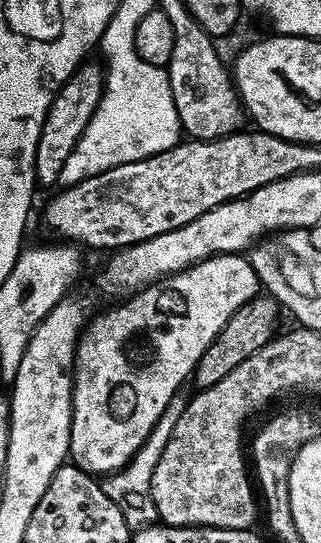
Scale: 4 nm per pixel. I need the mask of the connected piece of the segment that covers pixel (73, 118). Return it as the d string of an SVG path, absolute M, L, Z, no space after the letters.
M84 62L76 68L73 75L55 91L53 102L47 111L45 122L41 126L41 138L37 138L37 154L35 155L35 178L40 185L59 184L61 169L69 154L77 146L81 134L85 134L85 126L89 126L89 118L99 108L103 97L103 81L105 68L102 63Z

